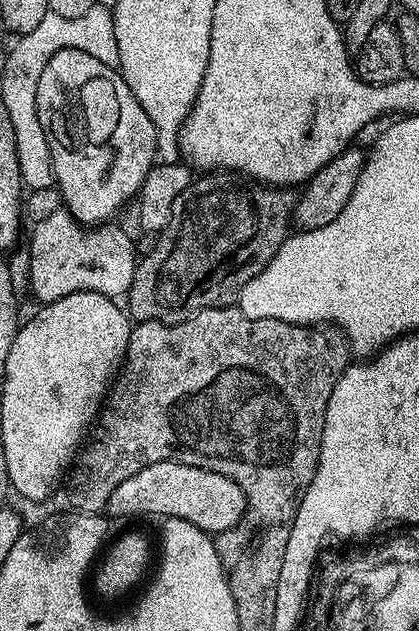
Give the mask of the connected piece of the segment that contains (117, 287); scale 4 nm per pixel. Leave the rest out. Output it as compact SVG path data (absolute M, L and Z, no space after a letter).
M65 209L55 211L51 217L46 217L45 221L34 224L31 235L31 277L29 280L30 294L35 294L39 298L40 304L52 303L61 297L69 297L69 293L78 291L92 291L101 293L105 297L118 300L126 296L134 277L137 254L135 247L131 244L131 239L119 227L115 225L95 225L88 229L74 219Z

